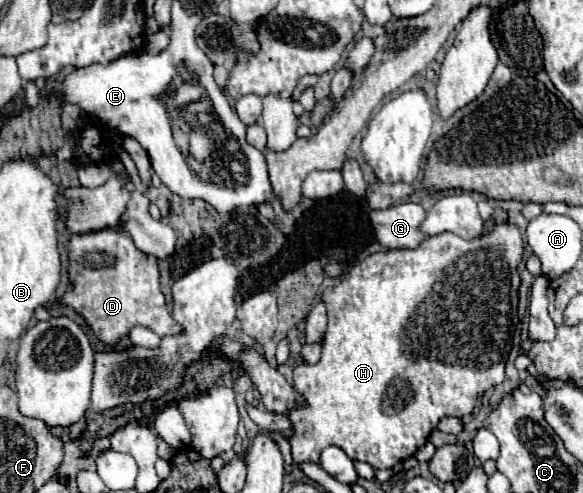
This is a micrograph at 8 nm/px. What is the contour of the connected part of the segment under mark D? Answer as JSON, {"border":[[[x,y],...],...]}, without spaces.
{"border":[[[103,229],[103,231],[87,233],[87,235],[71,235],[71,239],[67,241],[67,251],[69,251],[69,267],[67,267],[69,277],[67,277],[67,281],[71,283],[71,289],[67,289],[63,293],[59,303],[75,309],[91,325],[91,329],[99,341],[103,341],[107,345],[115,345],[123,337],[127,337],[129,331],[137,325],[149,327],[159,337],[179,335],[183,331],[181,325],[167,311],[165,297],[163,297],[161,285],[159,285],[157,259],[143,255],[133,245],[133,239],[129,237],[129,233],[117,231],[117,229]]]}

